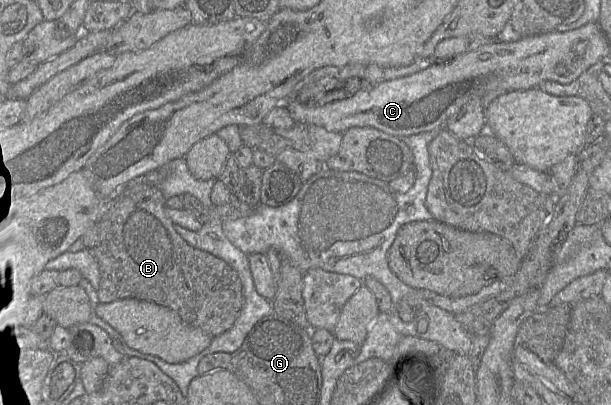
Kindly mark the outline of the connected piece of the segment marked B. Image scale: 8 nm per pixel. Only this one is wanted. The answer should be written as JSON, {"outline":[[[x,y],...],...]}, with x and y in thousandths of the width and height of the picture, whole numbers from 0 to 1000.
{"outline":[[[221,449],[198,474],[177,526],[155,553],[159,602],[147,615],[162,654],[162,746],[173,751],[200,738],[247,743],[282,763],[304,800],[327,810],[347,832],[357,830],[381,805],[398,756],[394,691],[367,642],[309,605],[283,553],[270,523],[270,489],[252,454]]]}

